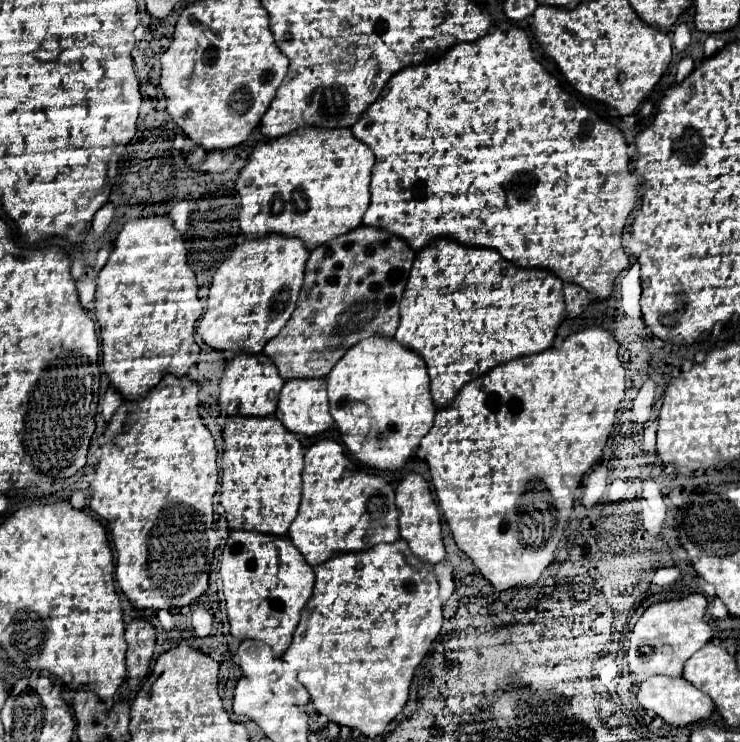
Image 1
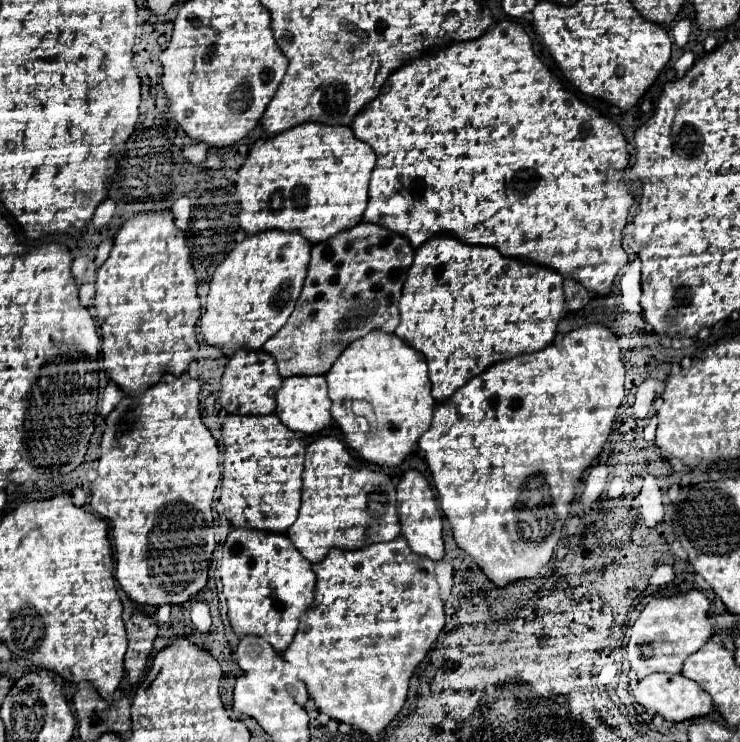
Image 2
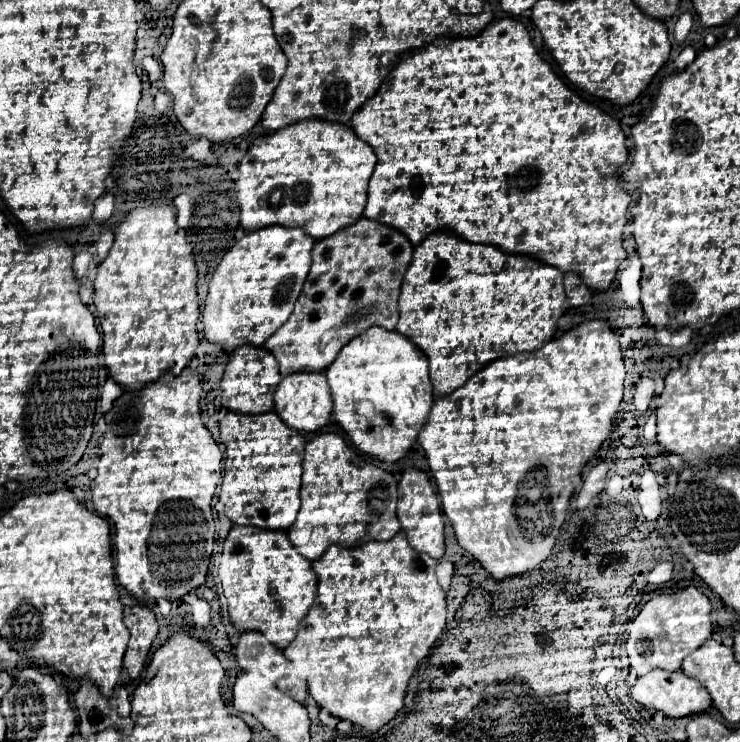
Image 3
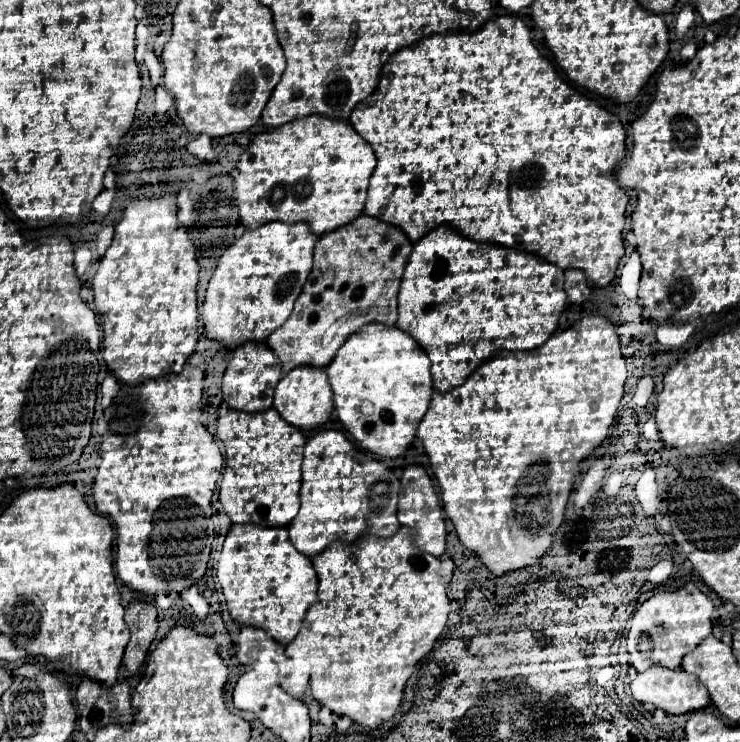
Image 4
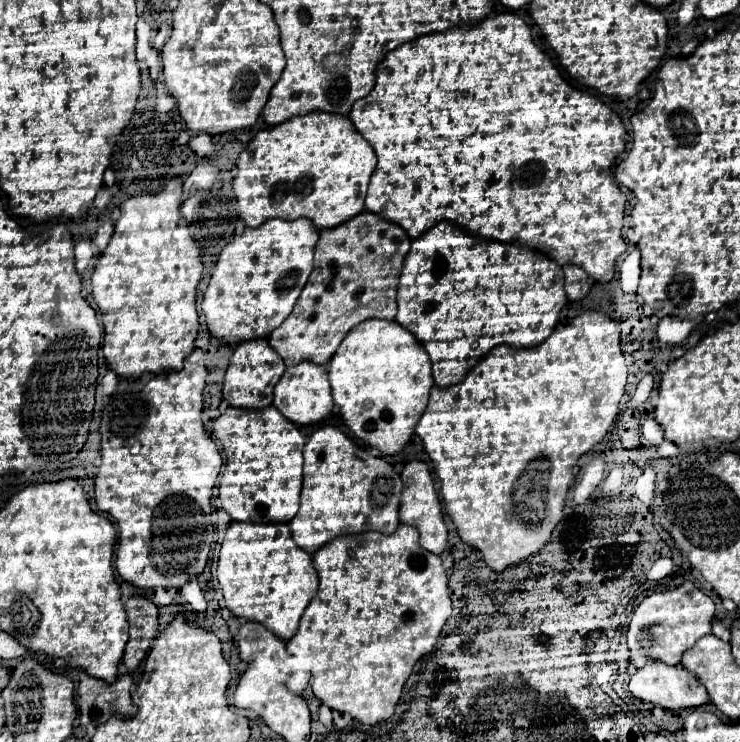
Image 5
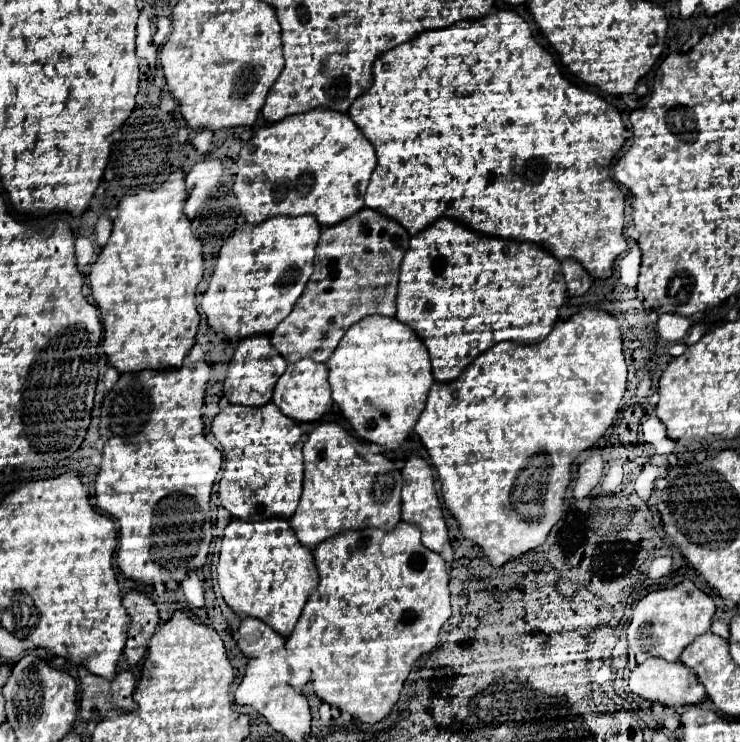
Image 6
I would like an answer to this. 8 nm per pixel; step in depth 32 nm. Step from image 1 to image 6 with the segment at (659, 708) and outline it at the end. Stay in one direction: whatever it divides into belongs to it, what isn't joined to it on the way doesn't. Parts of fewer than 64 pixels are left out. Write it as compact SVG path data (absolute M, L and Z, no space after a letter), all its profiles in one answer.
M650 656L646 662L638 664L630 672L630 690L646 700L656 700L664 706L680 706L680 704L698 704L706 700L706 690L694 676L690 668L682 662L668 662L660 656Z

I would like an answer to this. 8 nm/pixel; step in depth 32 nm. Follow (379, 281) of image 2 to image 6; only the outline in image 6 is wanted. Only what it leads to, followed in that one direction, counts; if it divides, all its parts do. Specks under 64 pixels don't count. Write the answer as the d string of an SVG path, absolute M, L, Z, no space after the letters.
M362 208L348 220L324 228L308 288L304 288L296 308L276 326L276 332L272 332L272 346L284 360L296 362L312 358L316 362L326 362L344 332L356 320L368 314L394 316L398 270L408 240L410 234L406 228L372 208Z

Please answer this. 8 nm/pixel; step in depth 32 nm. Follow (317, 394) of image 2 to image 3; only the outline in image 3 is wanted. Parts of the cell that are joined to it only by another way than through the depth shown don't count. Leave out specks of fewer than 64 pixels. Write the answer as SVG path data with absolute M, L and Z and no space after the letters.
M302 370L284 376L274 394L274 410L290 428L300 432L316 432L322 426L326 426L332 414L332 394L324 372Z

